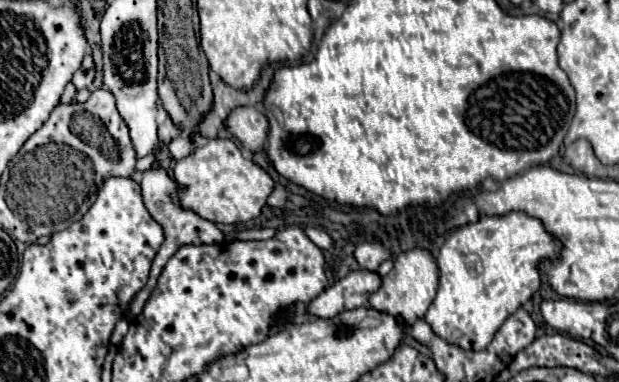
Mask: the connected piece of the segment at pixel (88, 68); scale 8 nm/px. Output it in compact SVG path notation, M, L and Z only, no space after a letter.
M86 57L82 69L78 69L78 71L74 73L72 83L76 85L76 89L82 89L82 87L90 87L92 81L94 81L94 63L92 63L90 57Z

